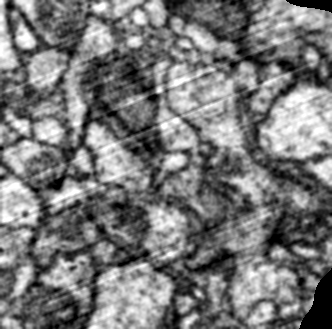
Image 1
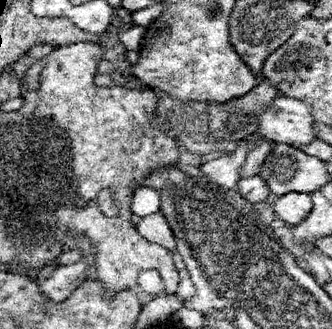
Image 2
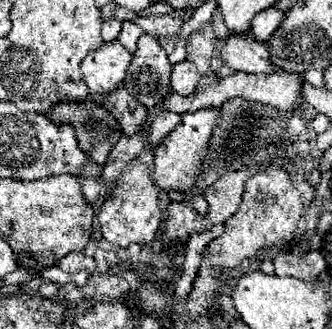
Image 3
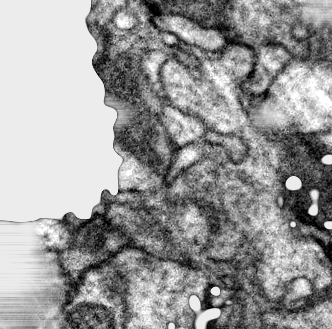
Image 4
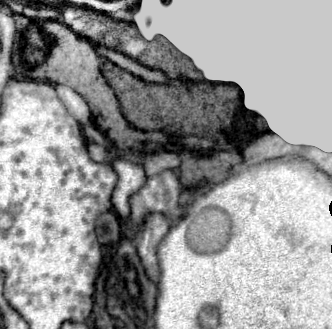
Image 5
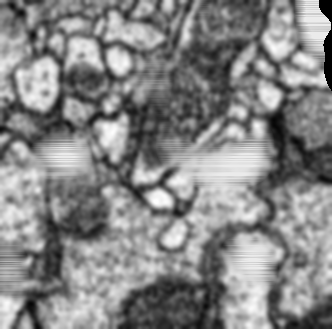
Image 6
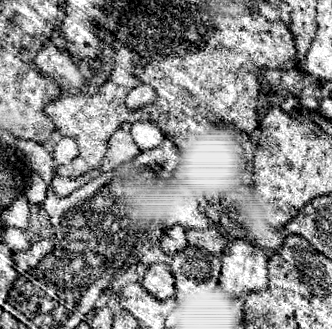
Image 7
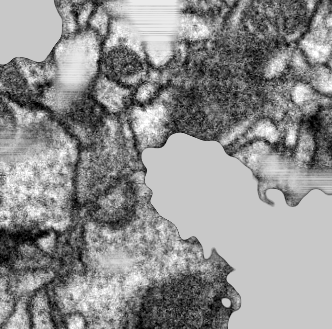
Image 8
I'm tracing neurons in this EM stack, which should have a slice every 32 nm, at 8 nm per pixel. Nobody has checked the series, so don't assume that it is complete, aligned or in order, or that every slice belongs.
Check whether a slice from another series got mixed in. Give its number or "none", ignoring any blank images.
5

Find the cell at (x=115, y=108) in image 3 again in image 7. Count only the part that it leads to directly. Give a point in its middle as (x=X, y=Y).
(x=211, y=239)

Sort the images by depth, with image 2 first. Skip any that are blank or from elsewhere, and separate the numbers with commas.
2, 7, 6, 8, 4, 1, 3

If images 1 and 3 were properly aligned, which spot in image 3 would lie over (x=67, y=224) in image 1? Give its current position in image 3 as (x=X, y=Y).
(x=102, y=127)

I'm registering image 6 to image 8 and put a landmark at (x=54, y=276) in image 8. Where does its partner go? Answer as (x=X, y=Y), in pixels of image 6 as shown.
(x=36, y=297)

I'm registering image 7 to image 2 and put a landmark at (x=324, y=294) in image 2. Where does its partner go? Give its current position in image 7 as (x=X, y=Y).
(x=76, y=323)

